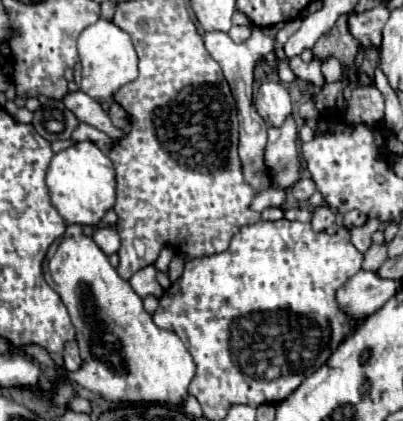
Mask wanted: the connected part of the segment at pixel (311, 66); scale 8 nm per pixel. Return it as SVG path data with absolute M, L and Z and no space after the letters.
M282 47L276 48L274 53L278 59L282 59L289 64L298 78L312 82L313 85L319 88L326 84L321 71L321 63L317 58L314 58L310 63L304 63L299 56L288 58Z

